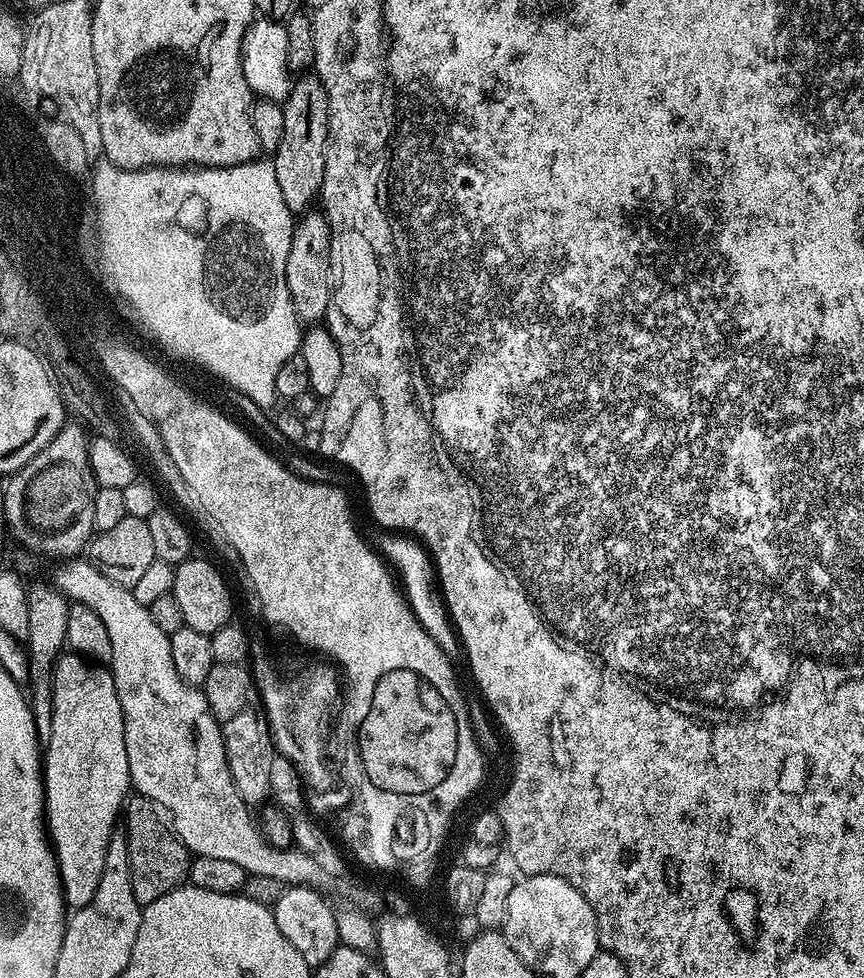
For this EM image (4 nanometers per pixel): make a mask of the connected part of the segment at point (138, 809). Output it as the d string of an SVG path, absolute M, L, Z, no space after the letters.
M139 794L133 795L126 804L126 820L127 816L130 882L134 886L134 898L143 906L162 898L162 894L172 892L188 880L190 853L166 823L165 817L153 801Z

